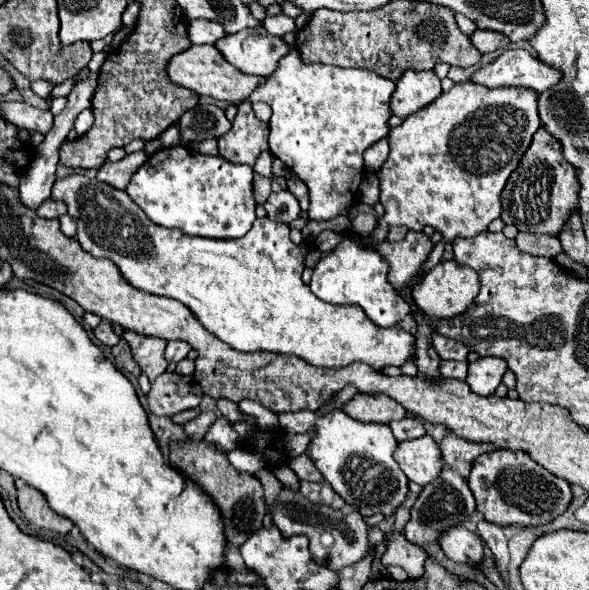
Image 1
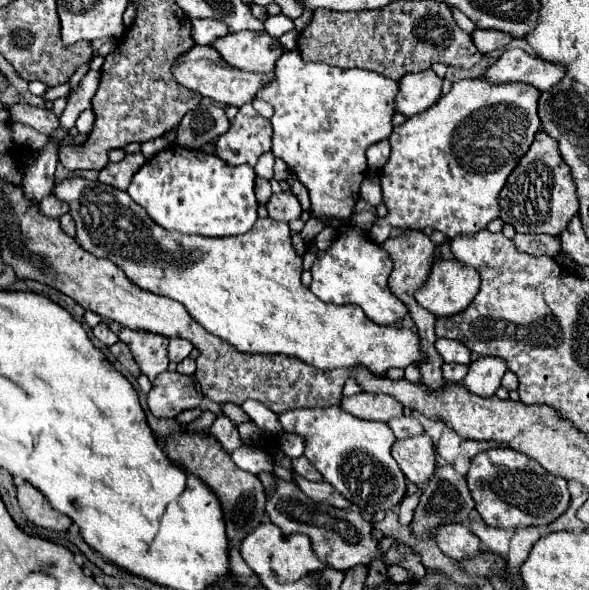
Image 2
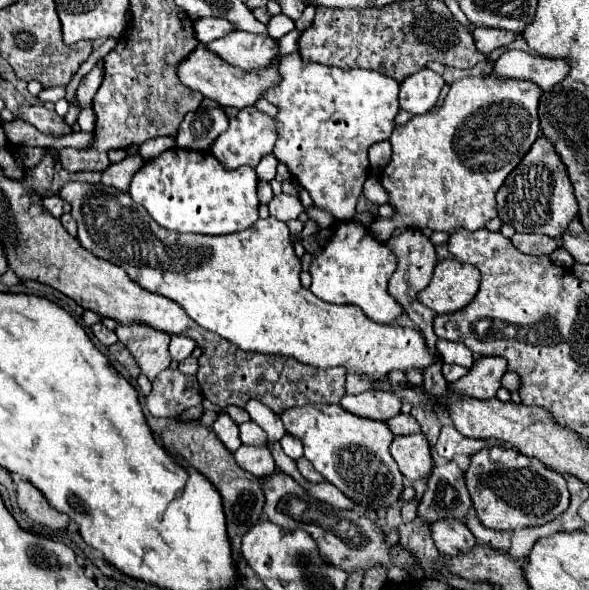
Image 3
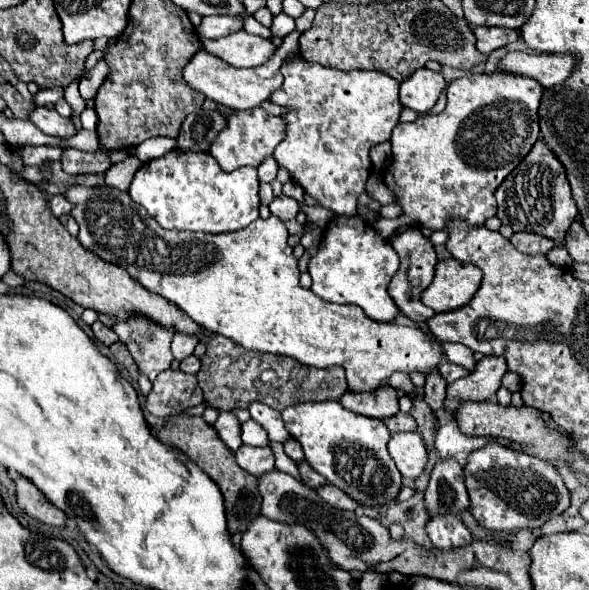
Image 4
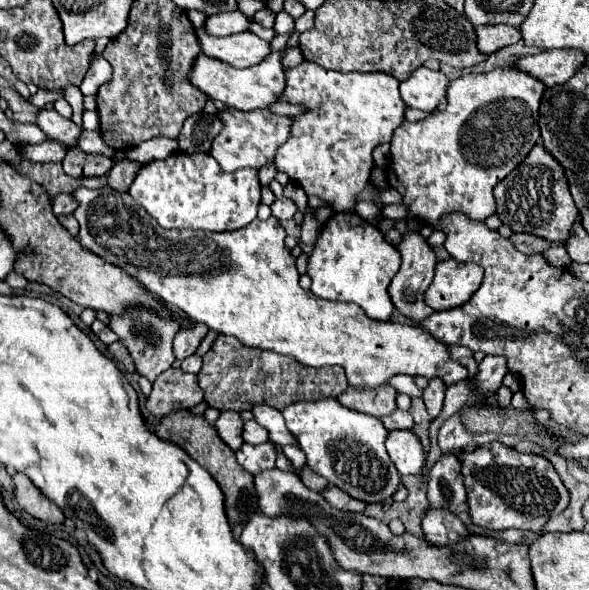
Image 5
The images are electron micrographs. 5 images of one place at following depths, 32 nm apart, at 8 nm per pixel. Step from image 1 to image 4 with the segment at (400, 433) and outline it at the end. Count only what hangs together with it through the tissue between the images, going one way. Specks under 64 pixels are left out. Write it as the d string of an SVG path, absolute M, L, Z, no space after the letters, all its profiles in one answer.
M396 412L396 416L384 418L382 422L386 424L386 428L390 432L414 432L416 430L414 418L410 414L406 414L406 412Z

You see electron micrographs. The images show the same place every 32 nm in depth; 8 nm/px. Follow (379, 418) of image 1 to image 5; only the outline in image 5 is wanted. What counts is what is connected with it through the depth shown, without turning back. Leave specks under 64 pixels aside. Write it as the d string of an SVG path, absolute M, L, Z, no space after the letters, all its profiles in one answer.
M390 384L380 388L352 388L348 386L340 396L340 404L352 408L362 414L370 414L376 418L388 416L396 410L396 390Z

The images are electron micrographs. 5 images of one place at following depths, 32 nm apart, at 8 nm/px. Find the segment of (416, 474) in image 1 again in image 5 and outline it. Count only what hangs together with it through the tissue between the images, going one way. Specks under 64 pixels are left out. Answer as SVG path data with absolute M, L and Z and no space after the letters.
M392 430L386 440L386 452L400 474L416 474L424 464L424 452L418 436L410 430Z

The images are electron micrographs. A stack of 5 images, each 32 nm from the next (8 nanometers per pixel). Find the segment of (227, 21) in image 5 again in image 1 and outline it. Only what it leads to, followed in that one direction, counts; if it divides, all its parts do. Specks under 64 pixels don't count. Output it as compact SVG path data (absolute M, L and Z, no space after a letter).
M190 20L188 36L192 44L214 44L224 36L224 26L212 20Z

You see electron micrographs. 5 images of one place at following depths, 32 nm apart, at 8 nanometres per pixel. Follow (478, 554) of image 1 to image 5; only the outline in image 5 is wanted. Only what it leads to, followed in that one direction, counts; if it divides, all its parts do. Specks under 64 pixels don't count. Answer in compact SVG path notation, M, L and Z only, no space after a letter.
M426 508L422 516L422 532L426 540L436 546L446 546L452 540L458 542L470 534L460 522L460 518L448 508L442 508L442 510Z

